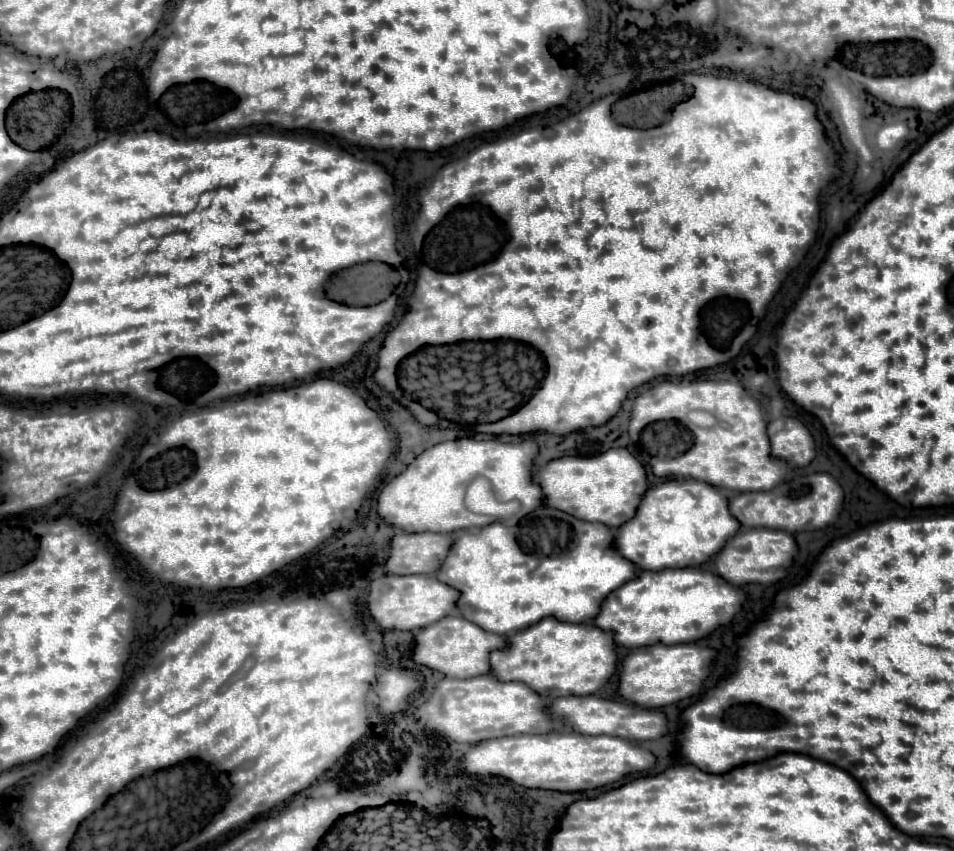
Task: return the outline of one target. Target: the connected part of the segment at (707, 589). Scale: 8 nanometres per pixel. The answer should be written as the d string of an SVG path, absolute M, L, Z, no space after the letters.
M677 568L677 570L661 570L661 572L637 572L637 578L625 582L619 590L613 590L601 604L599 614L595 616L593 624L605 632L613 634L615 644L623 648L639 648L649 646L653 642L661 644L681 644L681 642L695 642L709 632L713 632L719 624L727 624L741 608L745 594L727 584L723 578L715 576L707 568Z

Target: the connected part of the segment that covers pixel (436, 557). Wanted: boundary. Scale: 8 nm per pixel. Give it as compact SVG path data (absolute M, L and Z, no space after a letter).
M395 532L389 544L389 558L385 560L385 570L387 574L433 574L441 560L445 558L449 546L453 542L453 536L449 534L433 534L433 532L423 532L423 534L403 534Z

